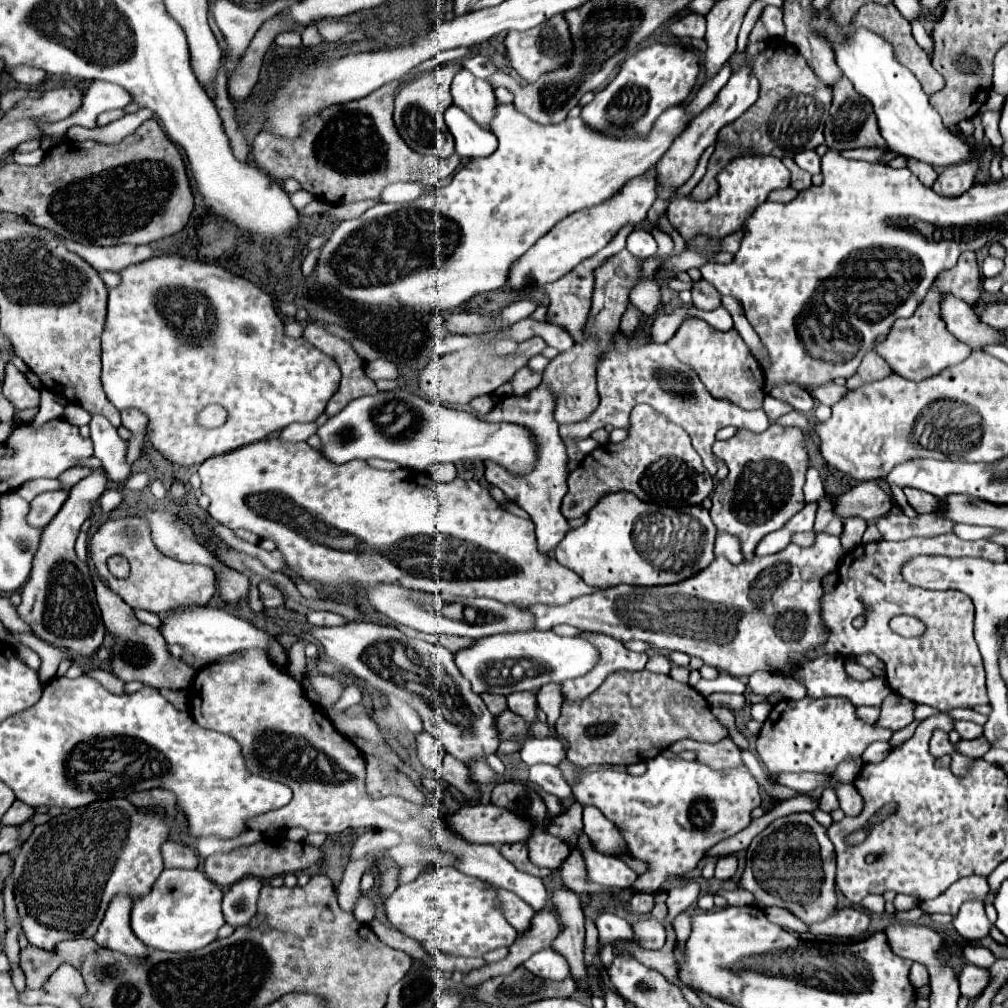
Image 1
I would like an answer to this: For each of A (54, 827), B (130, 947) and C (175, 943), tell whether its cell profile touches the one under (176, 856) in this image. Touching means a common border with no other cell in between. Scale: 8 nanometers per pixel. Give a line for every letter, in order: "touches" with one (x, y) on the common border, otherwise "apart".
A: touches (161, 854)
B: apart
C: touches (180, 868)

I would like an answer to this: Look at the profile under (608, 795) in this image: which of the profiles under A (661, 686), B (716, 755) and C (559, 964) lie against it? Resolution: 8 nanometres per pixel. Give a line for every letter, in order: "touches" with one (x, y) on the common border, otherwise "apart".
A: touches (613, 766)
B: touches (718, 769)
C: apart

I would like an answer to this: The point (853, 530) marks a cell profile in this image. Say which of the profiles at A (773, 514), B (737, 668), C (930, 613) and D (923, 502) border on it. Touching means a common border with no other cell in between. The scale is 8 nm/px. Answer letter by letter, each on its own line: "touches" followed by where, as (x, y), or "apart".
A: apart
B: touches (842, 545)
C: touches (853, 548)
D: apart

